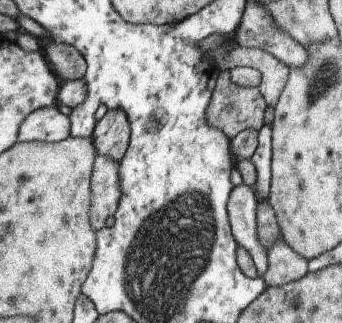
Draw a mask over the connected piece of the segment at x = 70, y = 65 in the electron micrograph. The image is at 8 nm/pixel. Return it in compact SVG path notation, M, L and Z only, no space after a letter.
M42 41L42 53L60 82L79 80L86 73L87 63L79 49L66 44Z

